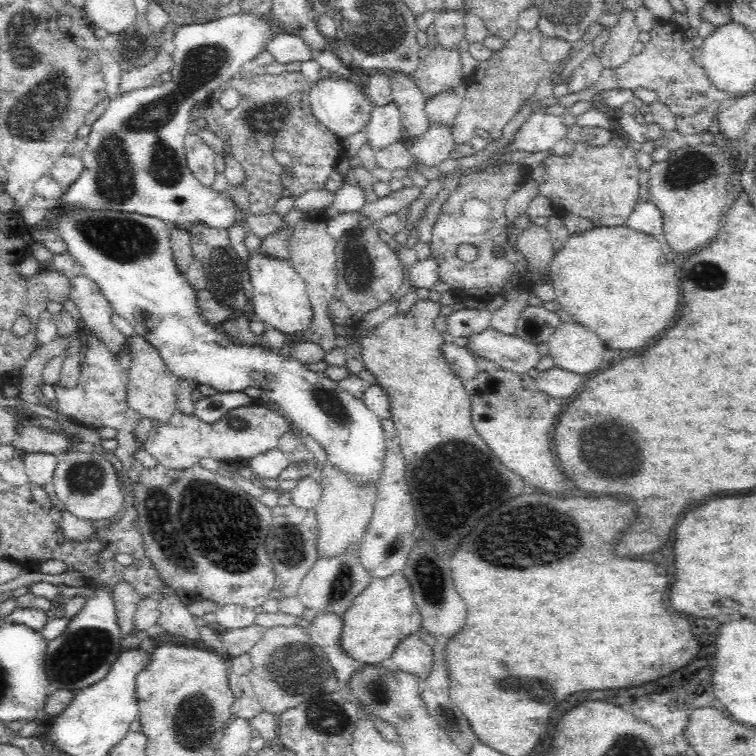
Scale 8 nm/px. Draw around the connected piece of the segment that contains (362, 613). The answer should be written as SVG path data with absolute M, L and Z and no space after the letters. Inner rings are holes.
M393 572L382 580L371 580L364 592L352 602L352 608L343 614L342 621L342 646L360 664L368 665L387 663L398 644L418 633L423 624L412 595L412 583L403 572Z

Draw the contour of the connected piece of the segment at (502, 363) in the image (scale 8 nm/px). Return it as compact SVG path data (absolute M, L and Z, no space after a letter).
M492 325L483 332L468 337L467 349L474 357L484 357L508 372L521 375L536 368L542 360L538 345L522 340L516 334L506 334Z

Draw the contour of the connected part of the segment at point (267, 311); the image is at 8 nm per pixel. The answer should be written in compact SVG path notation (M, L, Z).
M252 254L248 262L253 286L252 312L256 320L261 320L267 327L274 328L282 337L305 335L312 332L314 309L310 302L304 282L291 268L288 261L264 259L260 254Z

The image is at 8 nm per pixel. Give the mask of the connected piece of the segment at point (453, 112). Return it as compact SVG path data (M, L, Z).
M466 82L434 96L426 102L425 111L431 124L437 124L448 130L455 118L465 95Z

